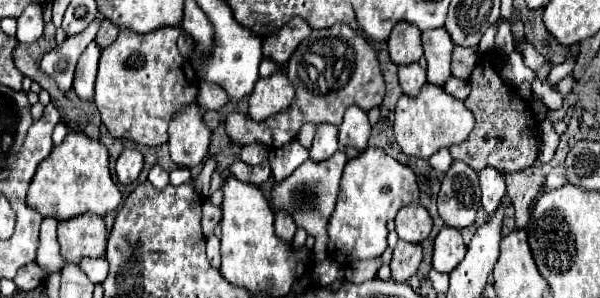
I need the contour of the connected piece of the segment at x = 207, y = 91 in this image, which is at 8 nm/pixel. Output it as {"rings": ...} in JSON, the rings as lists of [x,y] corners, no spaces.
{"rings":[[[199,84],[197,104],[205,110],[221,110],[227,104],[227,98],[221,88],[215,88],[213,84]]]}

